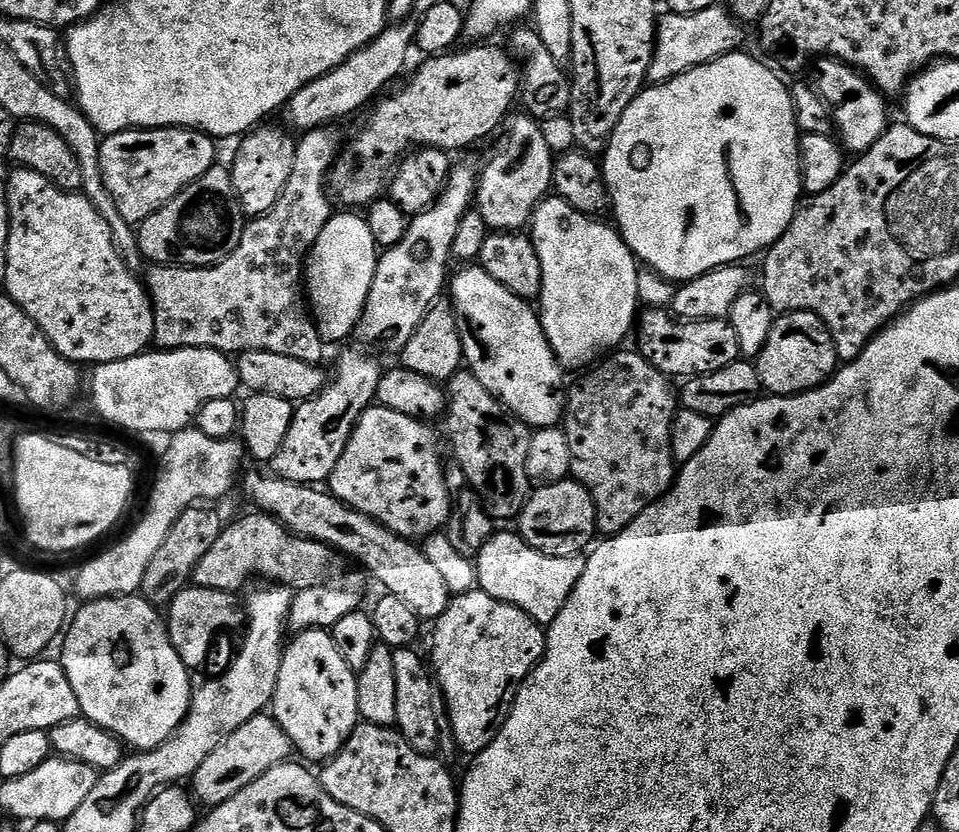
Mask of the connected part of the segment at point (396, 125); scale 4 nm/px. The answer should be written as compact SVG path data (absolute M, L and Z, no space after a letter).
M468 47L472 48L465 52L456 50L451 54L436 54L425 59L428 61L393 96L385 95L377 99L359 117L361 120L357 122L352 137L349 140L347 137L332 171L328 173L330 192L337 205L345 204L348 207L345 209L360 210L381 199L396 165L405 154L417 148L442 148L449 154L456 154L459 148L468 148L471 144L486 139L488 135L491 137L503 125L504 117L513 111L512 103L515 100L517 103L522 88L521 69L517 61L515 64L511 60L513 57L500 48Z

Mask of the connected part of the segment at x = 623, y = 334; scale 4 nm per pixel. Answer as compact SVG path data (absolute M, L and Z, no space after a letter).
M555 194L542 201L532 215L532 245L542 262L538 315L564 370L587 369L619 349L620 343L633 335L638 320L638 274L642 268L619 231L608 224L574 210L570 202Z

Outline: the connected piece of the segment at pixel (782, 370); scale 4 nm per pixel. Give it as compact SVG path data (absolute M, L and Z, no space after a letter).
M785 312L772 323L766 346L754 357L761 389L770 396L797 396L822 386L836 373L838 357L834 338L813 312Z

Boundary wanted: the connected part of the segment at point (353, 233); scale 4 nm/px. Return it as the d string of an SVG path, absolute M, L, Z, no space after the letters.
M333 214L328 219L322 234L318 234L308 252L302 277L316 329L329 345L346 339L359 329L378 259L378 246L374 242L374 234L370 234L367 219L360 214L344 215L348 216Z

